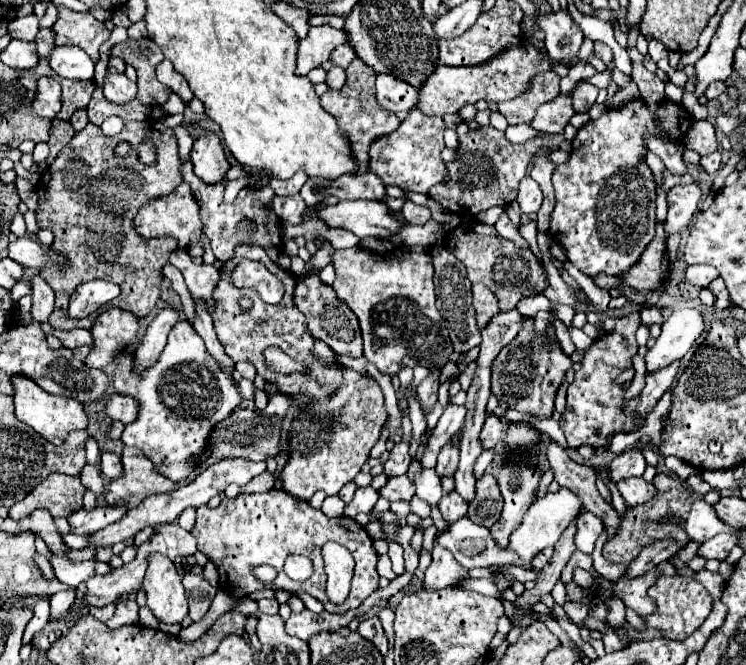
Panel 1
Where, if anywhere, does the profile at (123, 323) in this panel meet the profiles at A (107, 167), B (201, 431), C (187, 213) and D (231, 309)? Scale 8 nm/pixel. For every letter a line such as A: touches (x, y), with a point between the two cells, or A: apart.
A: touches (127, 311)
B: touches (118, 352)
C: apart
D: apart

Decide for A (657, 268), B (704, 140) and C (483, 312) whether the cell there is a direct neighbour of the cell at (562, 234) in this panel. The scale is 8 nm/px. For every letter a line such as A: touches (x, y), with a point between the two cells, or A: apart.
A: touches (642, 252)
B: touches (688, 132)
C: apart

